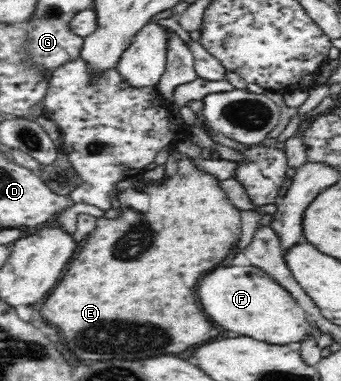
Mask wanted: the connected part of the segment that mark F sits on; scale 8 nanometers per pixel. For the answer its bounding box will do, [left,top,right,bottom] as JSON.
[198,265,310,345]

